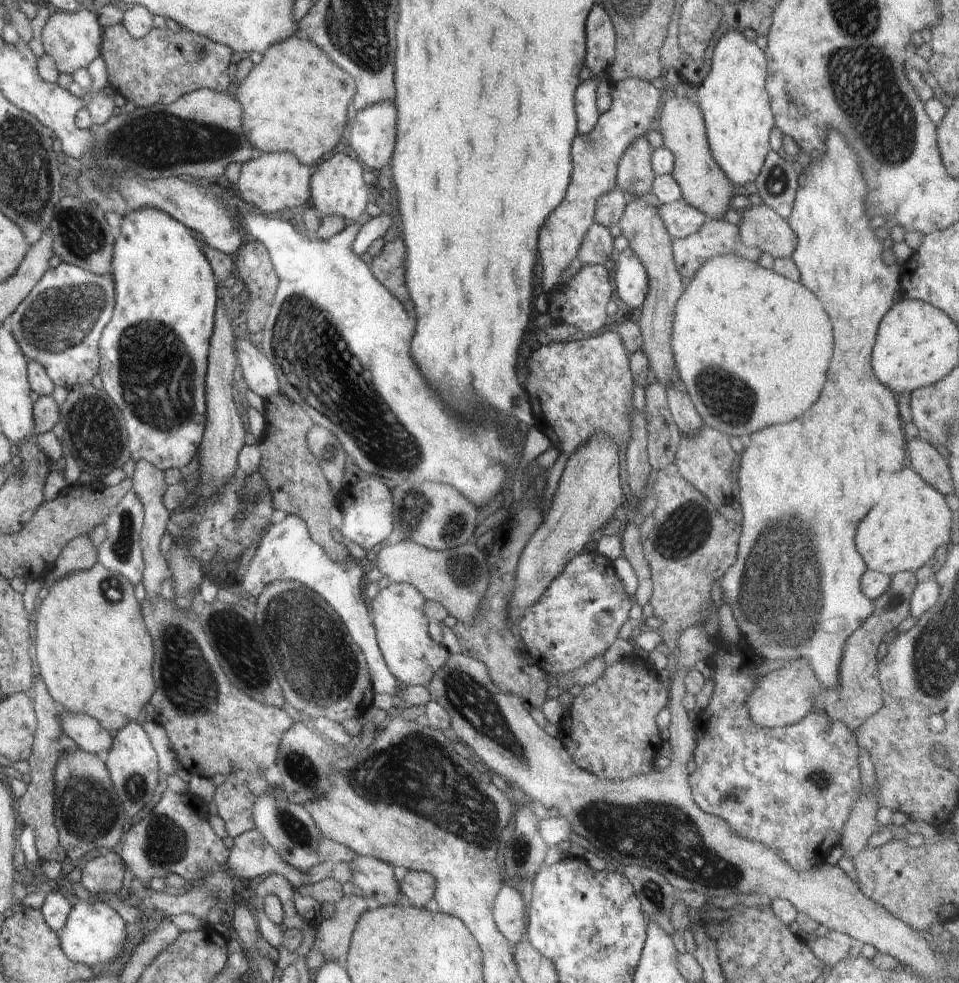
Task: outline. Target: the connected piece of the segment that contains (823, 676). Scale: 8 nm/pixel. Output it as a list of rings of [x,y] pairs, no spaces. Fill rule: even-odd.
[[[830,132],[828,142],[826,142],[828,150],[826,156],[822,160],[818,160],[814,164],[814,160],[804,162],[802,174],[798,178],[798,190],[795,194],[792,215],[788,218],[790,228],[796,233],[797,245],[792,253],[791,259],[800,270],[802,276],[802,284],[814,292],[818,296],[818,300],[822,302],[826,314],[830,316],[832,328],[834,328],[834,354],[832,354],[832,364],[830,364],[830,372],[828,372],[828,380],[826,380],[826,388],[822,390],[820,398],[816,400],[814,408],[810,408],[808,412],[804,412],[796,424],[788,422],[782,424],[780,430],[778,426],[768,426],[762,432],[756,432],[750,440],[750,444],[743,450],[742,458],[740,458],[740,466],[738,470],[740,492],[738,501],[742,514],[738,518],[742,518],[742,536],[739,540],[738,554],[734,564],[728,569],[728,572],[722,576],[720,586],[722,588],[723,597],[730,610],[732,616],[736,620],[739,632],[743,635],[755,652],[762,656],[763,660],[783,659],[789,663],[804,659],[810,662],[812,670],[820,684],[824,689],[836,688],[840,682],[840,662],[848,637],[862,626],[862,623],[870,616],[873,610],[873,600],[870,600],[862,588],[860,588],[860,580],[862,574],[866,572],[867,566],[862,556],[856,550],[854,538],[856,538],[856,528],[858,524],[864,520],[864,516],[870,512],[870,508],[882,498],[884,492],[884,484],[880,480],[880,472],[888,470],[888,472],[898,472],[904,466],[904,438],[906,434],[902,434],[902,424],[898,418],[898,396],[890,388],[886,388],[882,382],[878,382],[878,378],[872,372],[870,366],[870,352],[872,352],[876,338],[876,330],[878,330],[880,320],[892,308],[894,304],[894,295],[901,294],[899,280],[902,269],[898,265],[888,266],[882,264],[880,256],[882,256],[881,239],[874,238],[870,226],[868,226],[868,218],[864,212],[864,198],[866,198],[866,188],[864,188],[864,180],[860,174],[860,166],[858,166],[858,158],[854,154],[854,150],[844,142],[844,138],[838,132]]]

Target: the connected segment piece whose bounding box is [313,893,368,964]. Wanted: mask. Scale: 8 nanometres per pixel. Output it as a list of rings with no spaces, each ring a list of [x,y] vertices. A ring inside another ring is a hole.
[[[343,895],[334,905],[334,916],[317,926],[313,948],[338,964],[346,962],[352,938],[362,913],[368,911],[368,903],[363,895]]]

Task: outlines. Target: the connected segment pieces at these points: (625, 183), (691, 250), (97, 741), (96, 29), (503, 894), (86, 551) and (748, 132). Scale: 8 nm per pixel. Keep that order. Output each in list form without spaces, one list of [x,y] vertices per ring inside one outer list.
[[[645,136],[636,138],[618,162],[617,186],[623,195],[631,198],[649,197],[656,174],[651,165],[653,148]]]
[[[707,218],[706,222],[694,234],[684,238],[672,239],[671,248],[673,250],[676,270],[678,270],[680,276],[684,276],[684,278],[688,278],[688,276],[693,277],[694,273],[705,263],[705,261],[714,257],[730,256],[730,254],[734,254],[746,258],[746,260],[758,262],[763,253],[760,248],[746,246],[741,241],[739,225],[729,223],[725,221],[724,218]]]
[[[60,704],[57,708],[61,713],[62,732],[70,736],[79,748],[94,754],[100,754],[102,750],[108,752],[112,748],[110,731],[102,728],[95,718],[80,712],[66,712]]]
[[[84,8],[75,12],[57,10],[50,15],[42,30],[45,54],[54,58],[59,73],[64,72],[71,76],[74,74],[74,70],[89,68],[90,62],[101,56],[104,42],[105,38],[98,17]]]
[[[503,884],[494,900],[494,922],[511,946],[517,945],[527,934],[526,916],[528,910],[521,894],[514,887]]]
[[[87,535],[73,538],[58,555],[52,572],[43,578],[42,583],[50,585],[58,578],[68,576],[76,570],[88,570],[98,563],[98,548]]]
[[[730,30],[714,41],[711,70],[696,88],[698,108],[704,116],[710,152],[732,184],[755,182],[770,148],[774,129],[772,109],[766,90],[765,52],[738,30]]]

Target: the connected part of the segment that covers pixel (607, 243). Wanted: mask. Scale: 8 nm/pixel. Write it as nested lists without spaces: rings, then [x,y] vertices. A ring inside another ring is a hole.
[[[597,222],[590,225],[577,254],[583,264],[606,265],[614,250],[612,234],[608,229]]]

